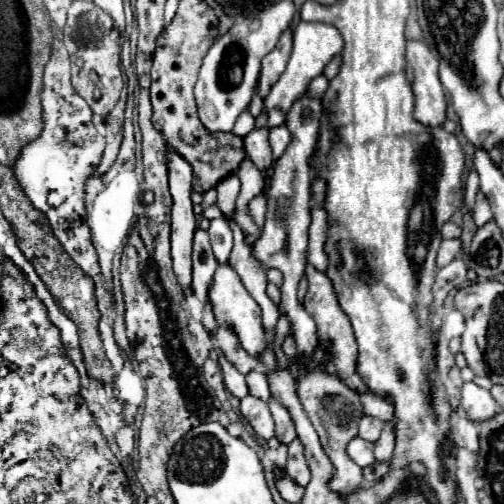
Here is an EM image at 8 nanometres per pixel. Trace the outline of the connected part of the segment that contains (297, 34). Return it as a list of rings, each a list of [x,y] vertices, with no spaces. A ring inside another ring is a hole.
[[[301,20],[293,28],[293,52],[291,52],[291,58],[289,58],[289,64],[287,64],[285,72],[281,74],[281,78],[273,84],[269,96],[265,98],[263,112],[269,114],[269,110],[273,110],[273,108],[279,108],[281,112],[289,112],[289,108],[303,96],[309,82],[315,76],[319,76],[323,72],[323,68],[329,64],[329,60],[333,56],[337,56],[341,50],[343,50],[343,38],[337,32],[337,28],[333,28],[331,24],[323,24],[323,22]]]

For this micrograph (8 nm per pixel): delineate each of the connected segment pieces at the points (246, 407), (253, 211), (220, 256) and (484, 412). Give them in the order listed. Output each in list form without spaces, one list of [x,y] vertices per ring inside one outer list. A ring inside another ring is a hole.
[[[245,396],[241,400],[241,414],[245,416],[245,420],[251,424],[251,428],[255,430],[257,436],[269,440],[275,434],[275,424],[271,418],[271,412],[267,408],[267,404],[263,400],[257,400],[255,396]]]
[[[261,192],[259,196],[255,196],[255,198],[249,202],[249,214],[251,214],[251,218],[255,220],[255,224],[257,224],[259,228],[263,228],[265,212],[267,212],[267,194]]]
[[[211,222],[211,228],[207,232],[209,232],[209,238],[211,238],[211,246],[213,246],[213,254],[215,254],[217,262],[227,264],[231,248],[233,248],[231,228],[213,228],[213,222]]]
[[[465,382],[463,384],[463,394],[461,394],[461,404],[471,420],[487,420],[497,414],[499,406],[489,394],[489,390],[477,386],[475,382]]]

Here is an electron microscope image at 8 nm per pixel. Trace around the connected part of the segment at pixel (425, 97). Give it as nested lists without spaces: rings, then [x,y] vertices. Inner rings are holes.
[[[421,40],[407,42],[407,64],[413,68],[415,118],[425,126],[439,126],[445,120],[445,92],[437,76],[437,58]]]

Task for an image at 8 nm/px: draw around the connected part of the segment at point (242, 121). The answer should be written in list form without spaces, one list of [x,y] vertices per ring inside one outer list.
[[[245,110],[245,112],[237,118],[235,128],[233,128],[233,134],[239,136],[239,138],[245,138],[253,128],[255,128],[255,118],[249,114],[249,110]]]

